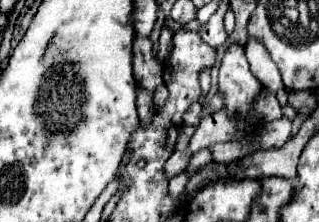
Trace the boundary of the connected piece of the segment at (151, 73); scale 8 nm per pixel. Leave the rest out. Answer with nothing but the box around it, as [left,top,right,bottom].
[133,37,163,93]

